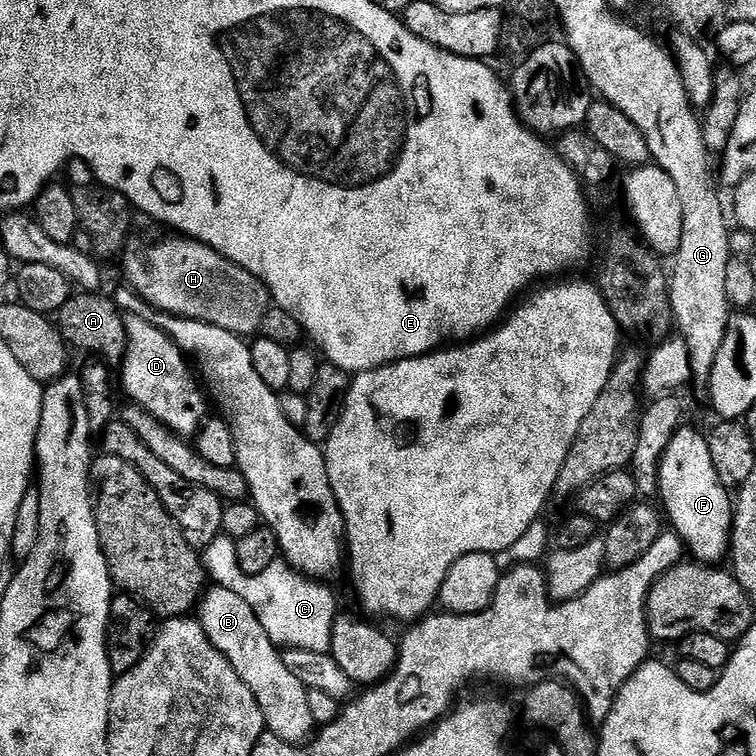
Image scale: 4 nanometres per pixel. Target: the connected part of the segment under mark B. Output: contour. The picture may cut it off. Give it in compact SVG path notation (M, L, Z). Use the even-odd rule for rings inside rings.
M212 586L200 597L198 619L206 638L210 638L211 644L230 662L254 694L265 729L291 744L305 743L316 728L311 717L308 689L299 687L294 674L286 669L281 651L266 630L262 630L254 610L250 610L250 606L246 606L232 590Z

